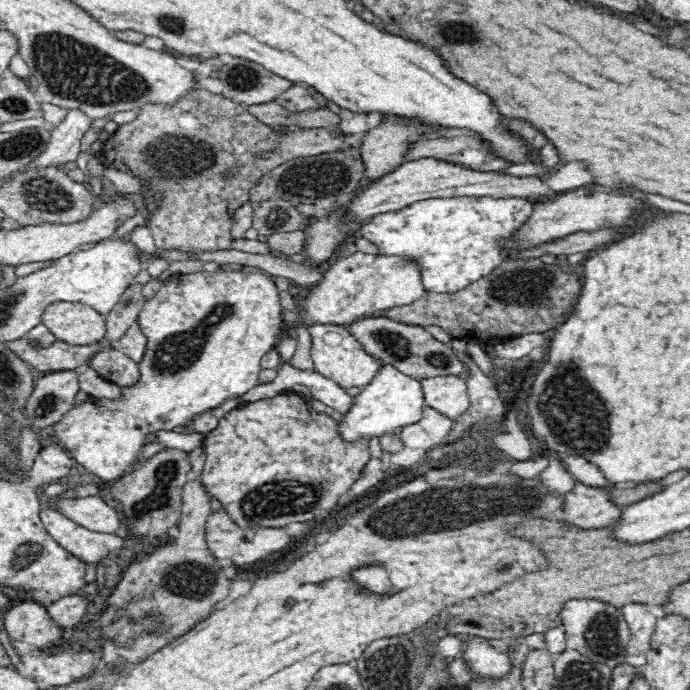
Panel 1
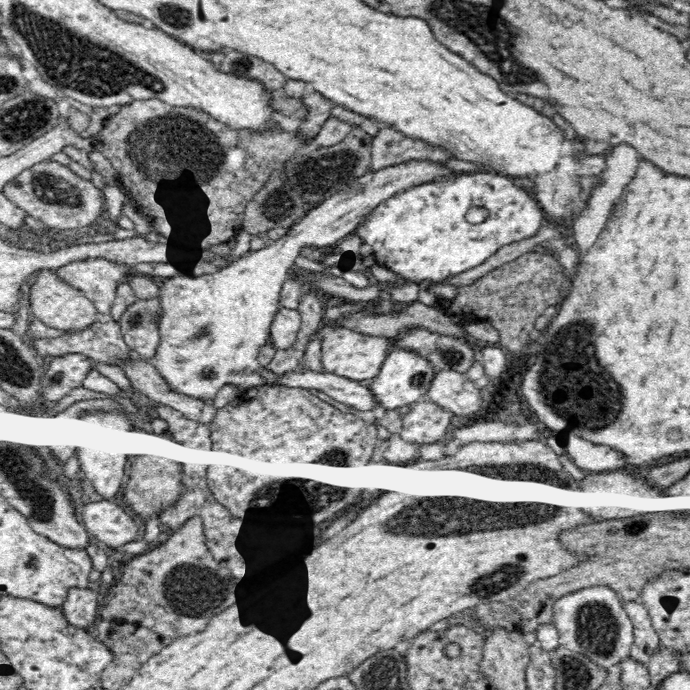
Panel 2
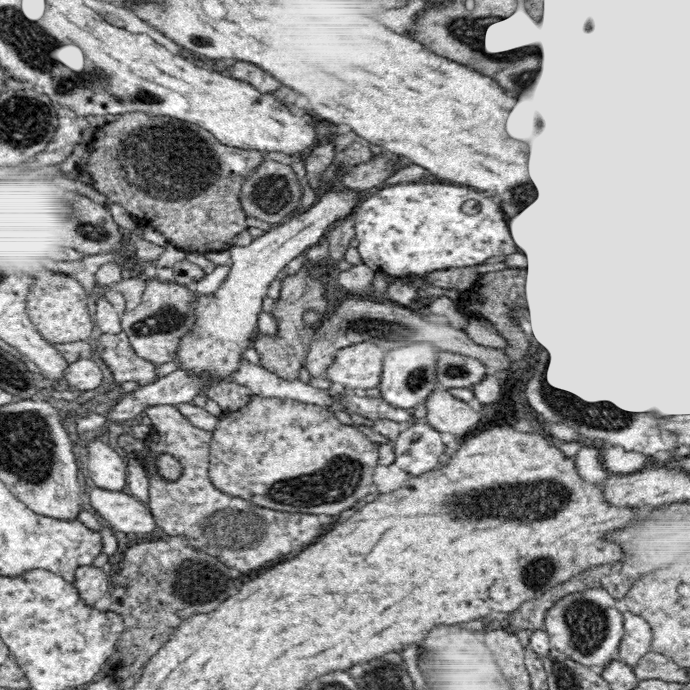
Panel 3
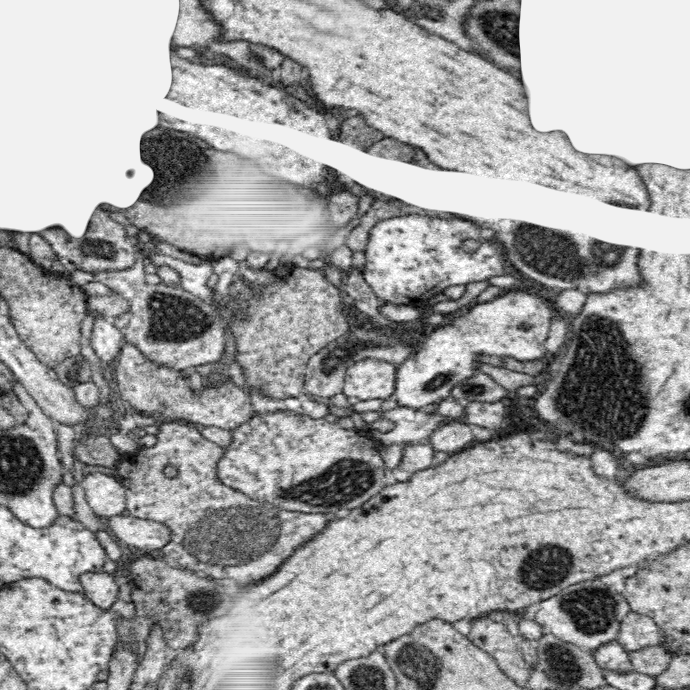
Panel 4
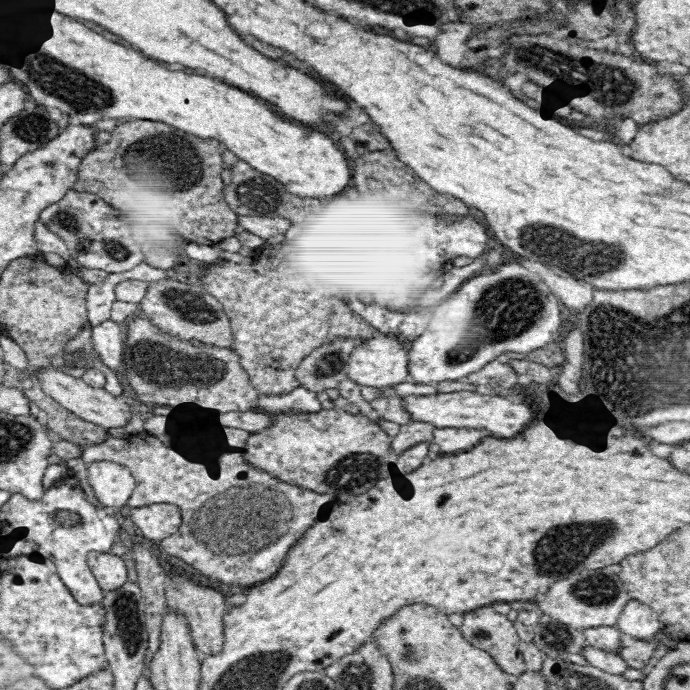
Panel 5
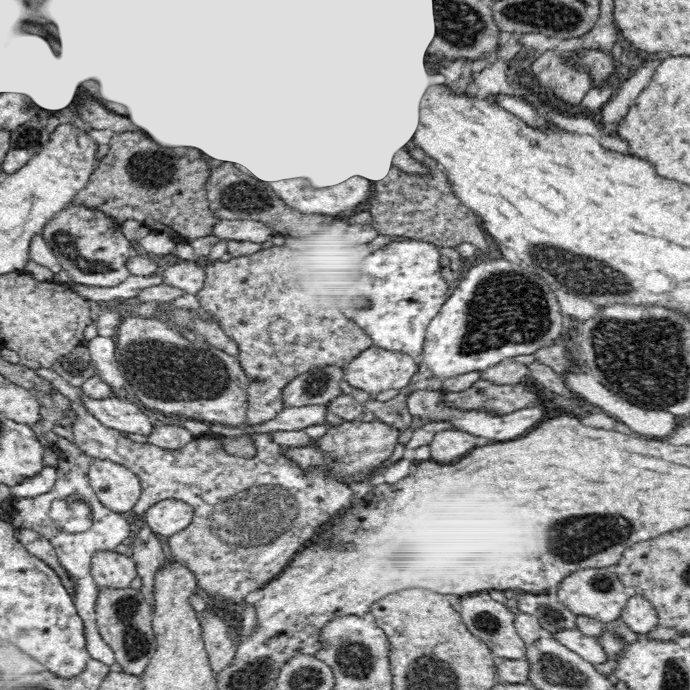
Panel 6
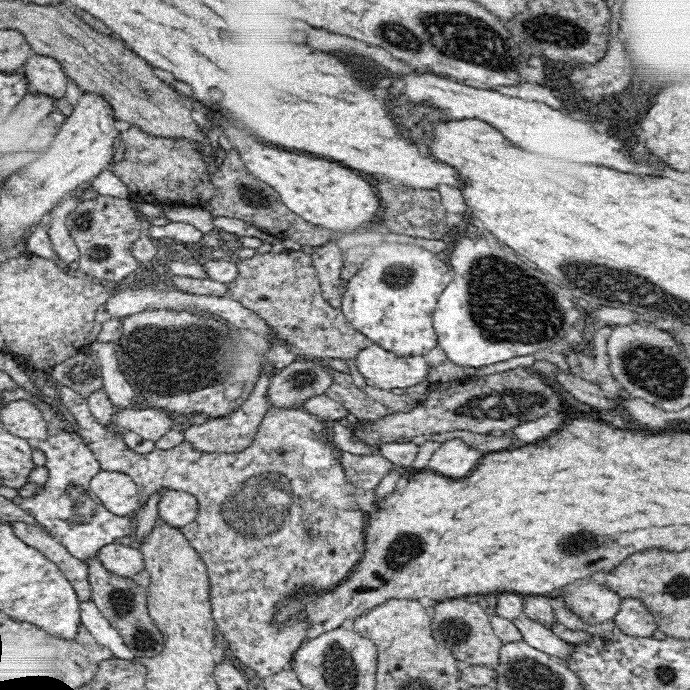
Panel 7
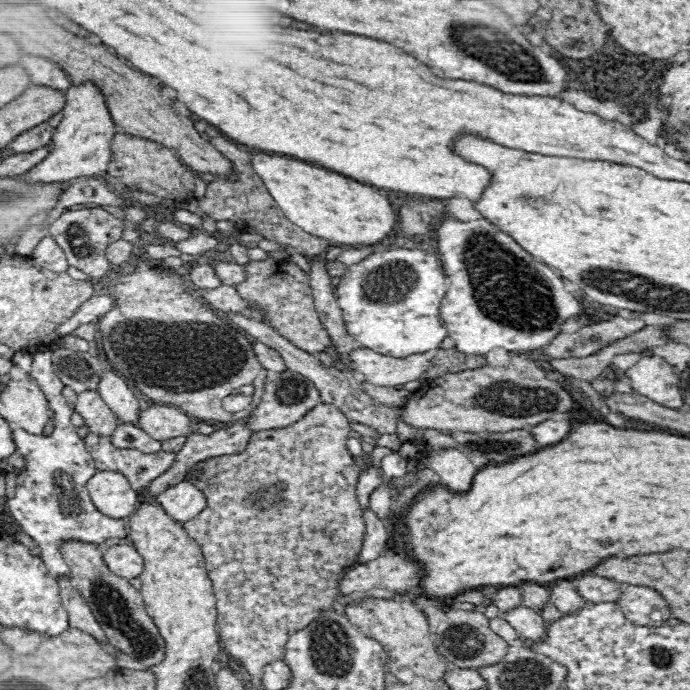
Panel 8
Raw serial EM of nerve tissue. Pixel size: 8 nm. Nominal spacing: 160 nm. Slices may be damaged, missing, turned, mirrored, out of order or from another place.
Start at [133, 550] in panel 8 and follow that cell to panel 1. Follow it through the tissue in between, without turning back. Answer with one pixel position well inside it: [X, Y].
[69, 610]

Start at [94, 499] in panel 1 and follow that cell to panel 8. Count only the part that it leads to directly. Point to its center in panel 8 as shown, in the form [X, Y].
[185, 501]

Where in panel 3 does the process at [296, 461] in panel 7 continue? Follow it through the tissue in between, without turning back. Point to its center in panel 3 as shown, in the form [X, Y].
[245, 536]

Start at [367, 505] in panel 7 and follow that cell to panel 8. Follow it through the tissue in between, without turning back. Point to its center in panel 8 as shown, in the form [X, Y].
[378, 532]

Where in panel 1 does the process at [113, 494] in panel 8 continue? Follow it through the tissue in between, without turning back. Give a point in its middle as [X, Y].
[206, 332]

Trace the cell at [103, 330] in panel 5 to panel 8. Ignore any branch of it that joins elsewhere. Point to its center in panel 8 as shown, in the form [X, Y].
[123, 404]

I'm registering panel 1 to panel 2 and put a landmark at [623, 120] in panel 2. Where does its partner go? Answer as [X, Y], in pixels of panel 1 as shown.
[622, 135]

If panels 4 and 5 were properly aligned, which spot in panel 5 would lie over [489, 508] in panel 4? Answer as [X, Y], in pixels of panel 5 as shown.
[491, 500]

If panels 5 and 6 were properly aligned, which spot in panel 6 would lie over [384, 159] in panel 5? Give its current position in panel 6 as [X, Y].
[398, 163]

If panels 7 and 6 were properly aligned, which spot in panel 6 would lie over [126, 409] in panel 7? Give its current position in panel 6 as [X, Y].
[123, 406]

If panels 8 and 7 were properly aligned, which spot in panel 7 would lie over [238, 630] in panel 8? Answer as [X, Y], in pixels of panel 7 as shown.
[245, 642]

